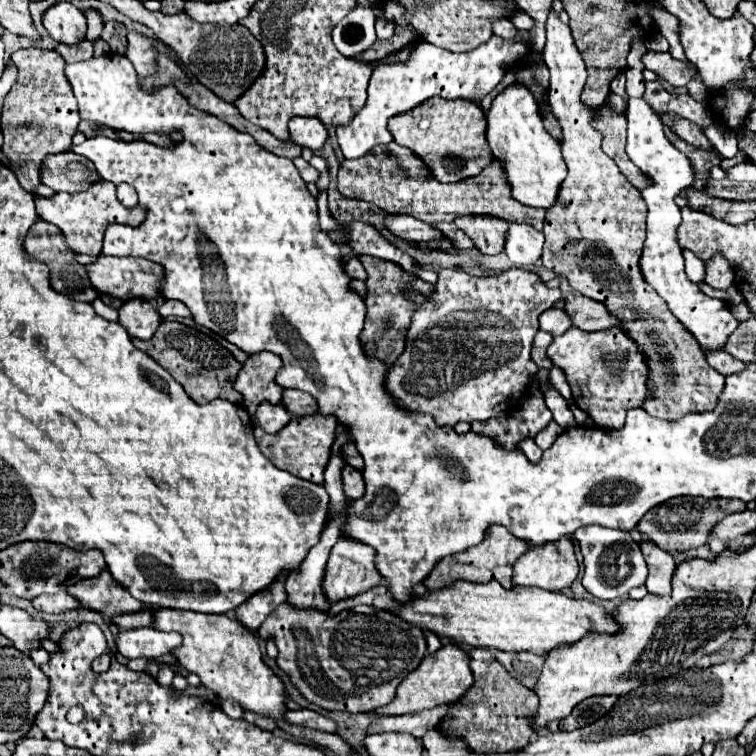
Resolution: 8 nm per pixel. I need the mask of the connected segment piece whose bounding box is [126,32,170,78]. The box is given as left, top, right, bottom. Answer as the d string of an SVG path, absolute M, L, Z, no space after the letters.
M130 32L128 34L128 52L126 58L134 64L136 72L140 78L152 76L156 72L156 54L168 54L170 50L166 46L162 46L160 42L154 42L138 32Z

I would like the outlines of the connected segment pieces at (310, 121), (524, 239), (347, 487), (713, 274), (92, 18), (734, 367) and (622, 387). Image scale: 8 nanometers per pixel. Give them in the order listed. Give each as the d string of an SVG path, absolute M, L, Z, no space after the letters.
M296 116L294 120L290 120L288 132L290 132L290 140L294 144L298 144L302 148L310 148L310 150L322 148L328 138L328 130L322 128L322 122L314 120L314 118Z
M510 224L506 236L506 254L516 266L532 266L542 256L544 236L530 224Z
M344 466L342 468L342 486L344 486L344 494L350 500L364 496L364 484L362 484L360 470L354 470L350 466Z
M716 252L708 262L706 262L706 278L704 282L712 288L730 288L730 284L734 284L734 270L730 266L730 262Z
M88 10L88 12L86 12L86 18L88 18L88 34L86 34L86 40L92 40L92 42L94 42L94 40L100 38L104 24L102 24L102 18L100 18L98 12Z
M720 350L720 352L710 352L706 354L706 360L710 362L710 366L714 370L718 370L722 376L728 376L728 374L736 374L736 372L742 372L746 368L744 362L736 360L732 354Z
M568 328L562 336L554 338L546 350L546 356L554 366L562 368L572 396L580 410L584 410L598 428L620 430L626 420L626 412L644 404L648 390L646 360L638 352L636 344L616 328L602 332L578 332Z

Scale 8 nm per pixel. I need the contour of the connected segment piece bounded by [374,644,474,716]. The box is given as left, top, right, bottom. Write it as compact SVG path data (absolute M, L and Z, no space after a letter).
M448 644L448 646L442 646L438 652L426 656L426 660L422 660L422 664L414 672L410 672L406 680L402 680L402 684L398 686L396 698L388 706L376 710L374 714L400 716L410 712L420 712L426 708L436 708L442 704L452 704L454 700L458 700L458 696L462 696L462 692L466 692L466 688L470 688L472 682L474 678L470 676L466 652L454 644Z

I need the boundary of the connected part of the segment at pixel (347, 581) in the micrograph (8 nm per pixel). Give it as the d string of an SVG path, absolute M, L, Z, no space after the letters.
M340 538L336 542L336 546L332 548L328 564L326 564L326 572L324 572L324 580L322 580L324 596L330 602L338 602L338 600L346 600L346 598L354 598L358 594L364 594L366 590L378 586L380 582L382 582L382 576L374 568L374 550L370 546L354 544L352 540Z

